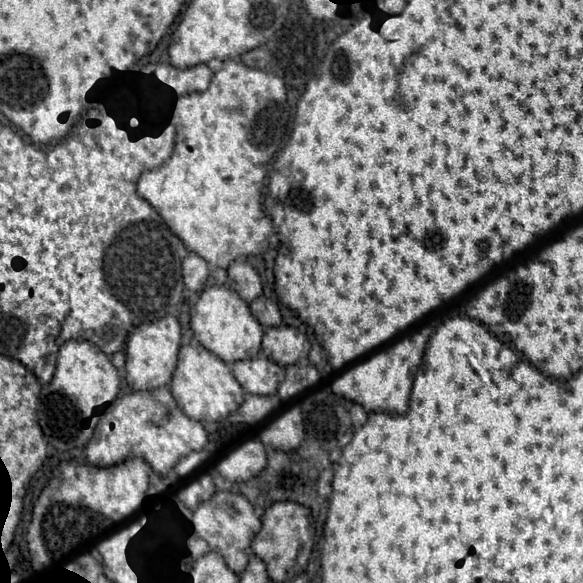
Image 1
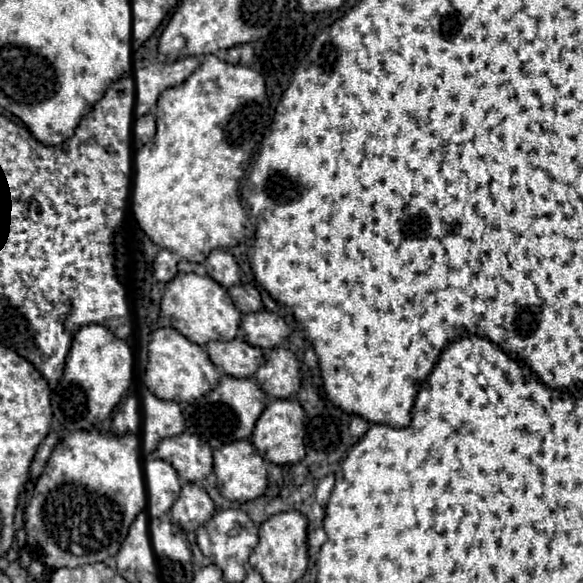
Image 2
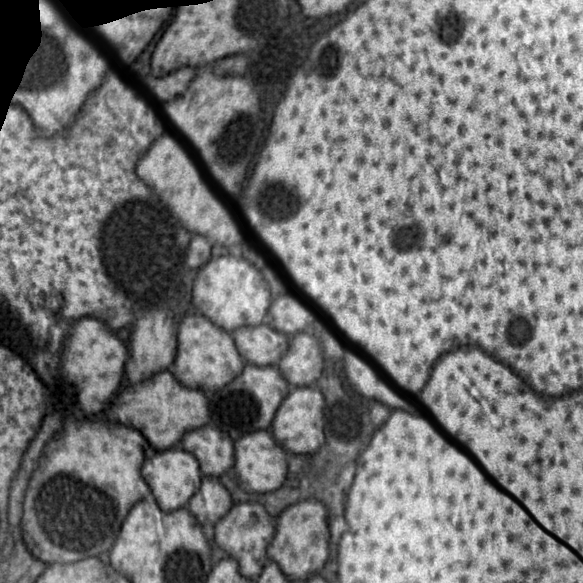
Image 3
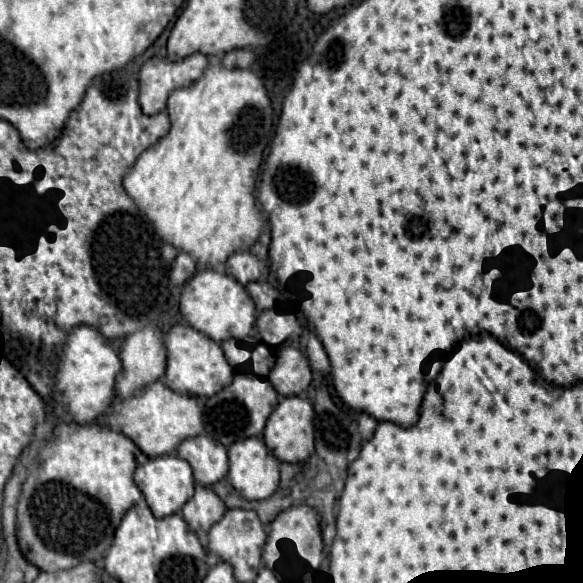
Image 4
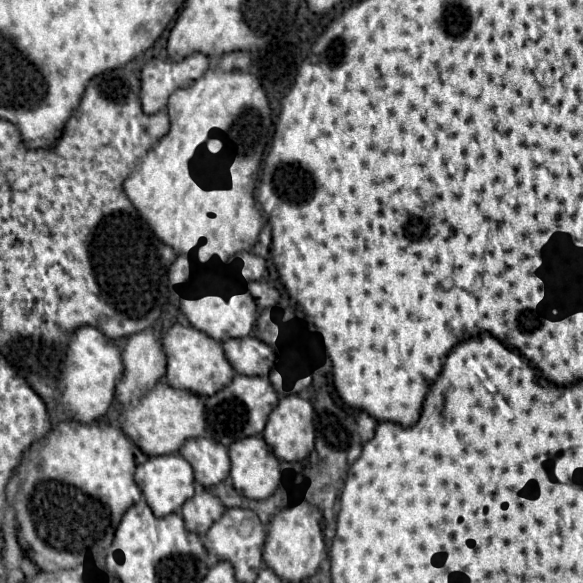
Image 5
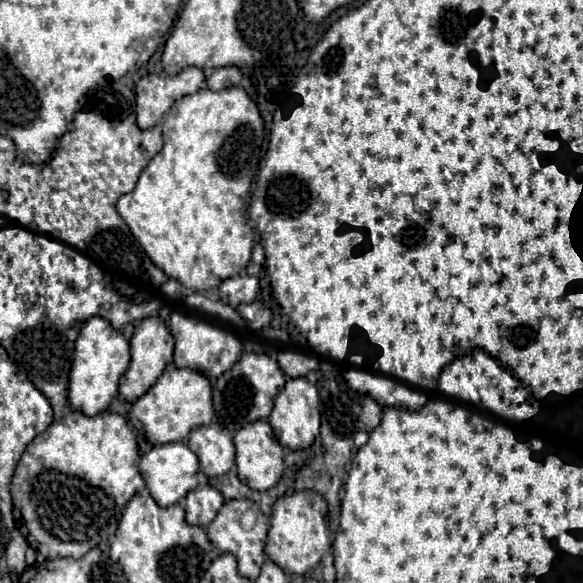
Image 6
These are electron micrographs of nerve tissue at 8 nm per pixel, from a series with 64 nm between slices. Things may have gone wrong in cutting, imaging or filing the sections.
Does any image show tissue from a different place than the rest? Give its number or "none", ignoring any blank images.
none

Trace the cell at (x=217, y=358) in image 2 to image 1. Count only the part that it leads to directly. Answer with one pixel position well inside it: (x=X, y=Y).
(x=259, y=377)

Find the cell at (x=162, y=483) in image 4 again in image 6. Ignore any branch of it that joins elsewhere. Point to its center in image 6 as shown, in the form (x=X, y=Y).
(x=170, y=471)

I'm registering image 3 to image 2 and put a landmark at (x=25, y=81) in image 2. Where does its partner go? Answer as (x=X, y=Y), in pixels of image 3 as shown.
(x=33, y=64)

